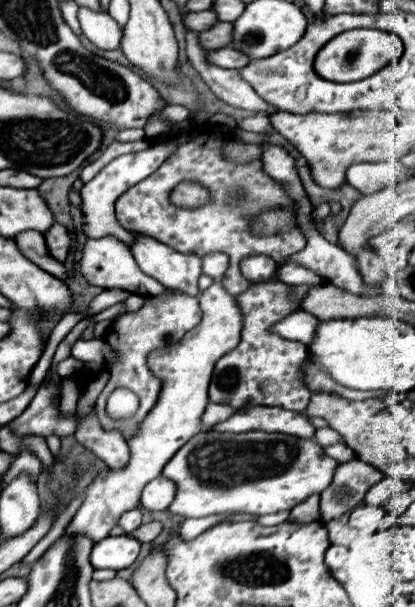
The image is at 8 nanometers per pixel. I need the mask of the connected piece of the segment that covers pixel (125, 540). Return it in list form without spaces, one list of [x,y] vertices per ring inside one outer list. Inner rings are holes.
[[[106,536],[92,548],[90,562],[94,568],[112,568],[122,570],[134,564],[140,552],[140,542],[132,536]]]

